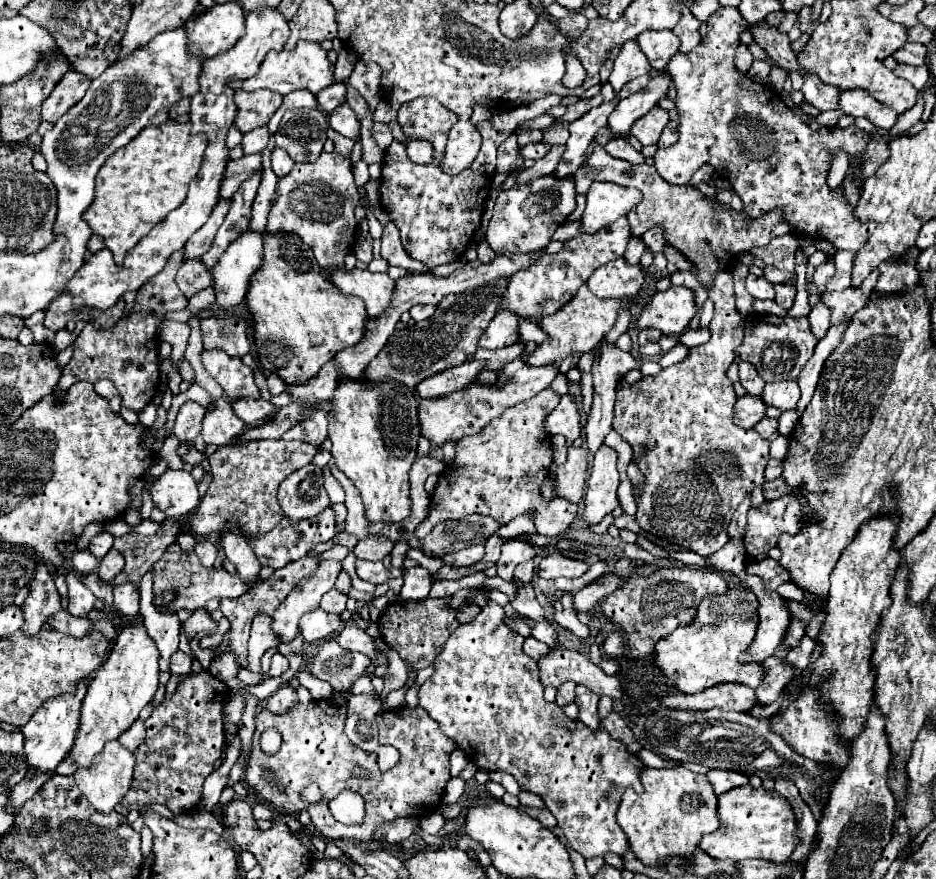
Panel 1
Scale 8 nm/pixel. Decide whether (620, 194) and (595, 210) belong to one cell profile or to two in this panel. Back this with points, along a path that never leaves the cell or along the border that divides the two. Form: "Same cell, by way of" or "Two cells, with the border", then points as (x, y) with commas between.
Same cell, by way of (608, 203)

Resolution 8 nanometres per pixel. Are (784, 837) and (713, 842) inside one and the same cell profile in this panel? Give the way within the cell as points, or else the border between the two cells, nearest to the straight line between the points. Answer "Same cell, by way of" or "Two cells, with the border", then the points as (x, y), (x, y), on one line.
Same cell, by way of (748, 832)

